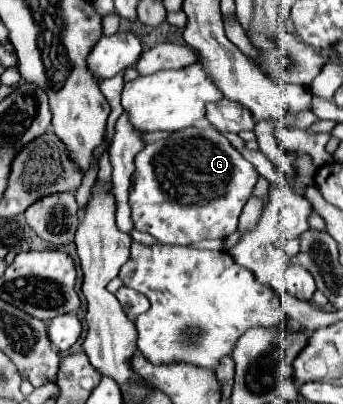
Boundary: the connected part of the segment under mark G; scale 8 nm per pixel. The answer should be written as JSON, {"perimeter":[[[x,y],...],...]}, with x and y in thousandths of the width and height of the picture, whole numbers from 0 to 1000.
{"perimeter":[[[534,317],[504,327],[493,342],[446,351],[394,386],[394,426],[382,436],[376,510],[394,569],[429,574],[469,604],[574,604],[603,589],[662,589],[691,569],[691,545],[720,490],[749,450],[749,421],[726,396],[685,371],[650,332],[621,317]]]}

